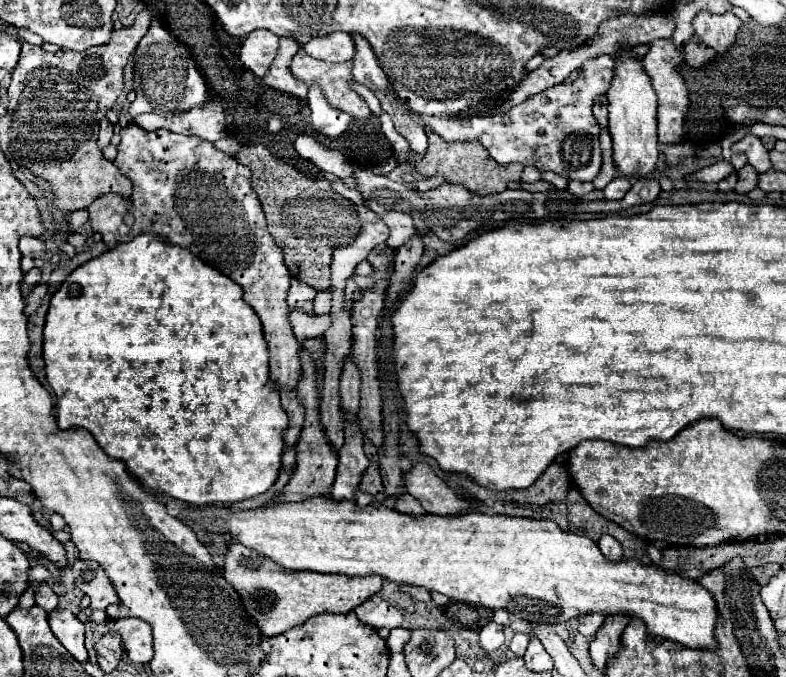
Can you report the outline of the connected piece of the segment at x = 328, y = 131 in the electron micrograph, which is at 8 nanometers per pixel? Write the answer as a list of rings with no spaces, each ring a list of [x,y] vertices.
[[[311,86],[309,88],[309,96],[307,96],[307,102],[309,102],[309,108],[311,108],[311,118],[313,118],[313,128],[319,132],[319,134],[325,134],[325,136],[339,136],[347,130],[349,122],[351,122],[351,116],[341,112],[341,110],[333,110],[331,104],[327,104],[323,92],[319,90],[319,86]]]

